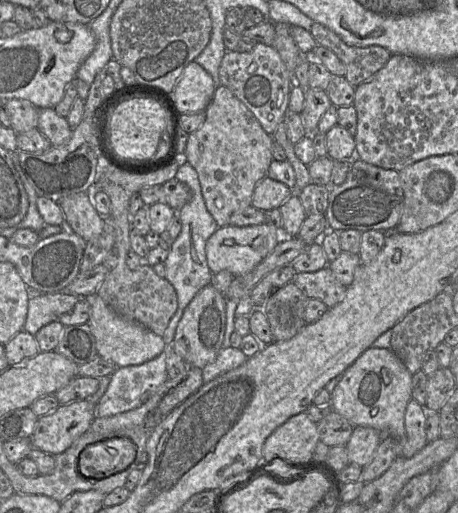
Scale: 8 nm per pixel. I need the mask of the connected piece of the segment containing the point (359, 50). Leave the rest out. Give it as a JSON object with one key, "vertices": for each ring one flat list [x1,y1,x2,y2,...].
{"vertices":[[313,22,309,32,317,46,333,51,346,68,346,80,357,87,382,69,392,56,380,46,354,47,343,42,334,32,320,23]]}

